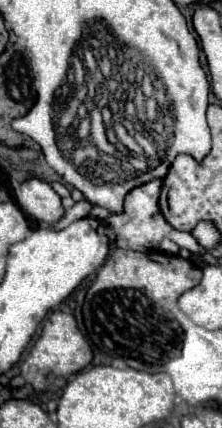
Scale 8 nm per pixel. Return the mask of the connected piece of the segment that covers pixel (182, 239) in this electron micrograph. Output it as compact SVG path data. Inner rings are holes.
M170 231L168 237L178 245L178 247L184 247L188 249L192 255L204 255L206 249L198 243L198 239L192 237L192 233L182 233L182 231Z

